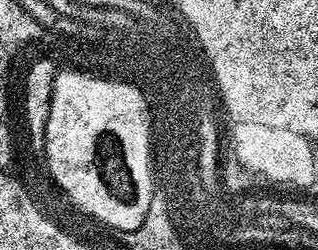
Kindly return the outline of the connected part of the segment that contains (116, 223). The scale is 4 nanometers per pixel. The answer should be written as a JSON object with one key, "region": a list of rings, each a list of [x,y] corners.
{"region":[[[63,73],[59,84],[54,84],[50,116],[46,120],[44,133],[44,158],[48,162],[48,170],[52,178],[68,193],[68,198],[76,206],[81,206],[92,218],[97,218],[104,226],[113,231],[136,230],[146,220],[147,209],[150,208],[150,192],[148,191],[148,118],[144,114],[144,102],[140,102],[140,94],[136,90],[128,90],[128,86],[115,86],[110,82],[88,82],[81,74]]]}

